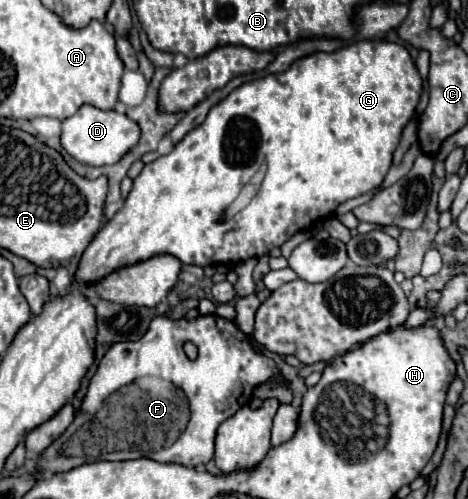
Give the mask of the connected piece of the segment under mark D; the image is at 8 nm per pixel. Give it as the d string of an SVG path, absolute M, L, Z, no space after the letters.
M80 106L80 110L62 122L60 144L62 148L88 166L106 166L116 164L130 148L136 146L140 138L140 128L126 114L118 114L116 110L98 110L94 106Z

